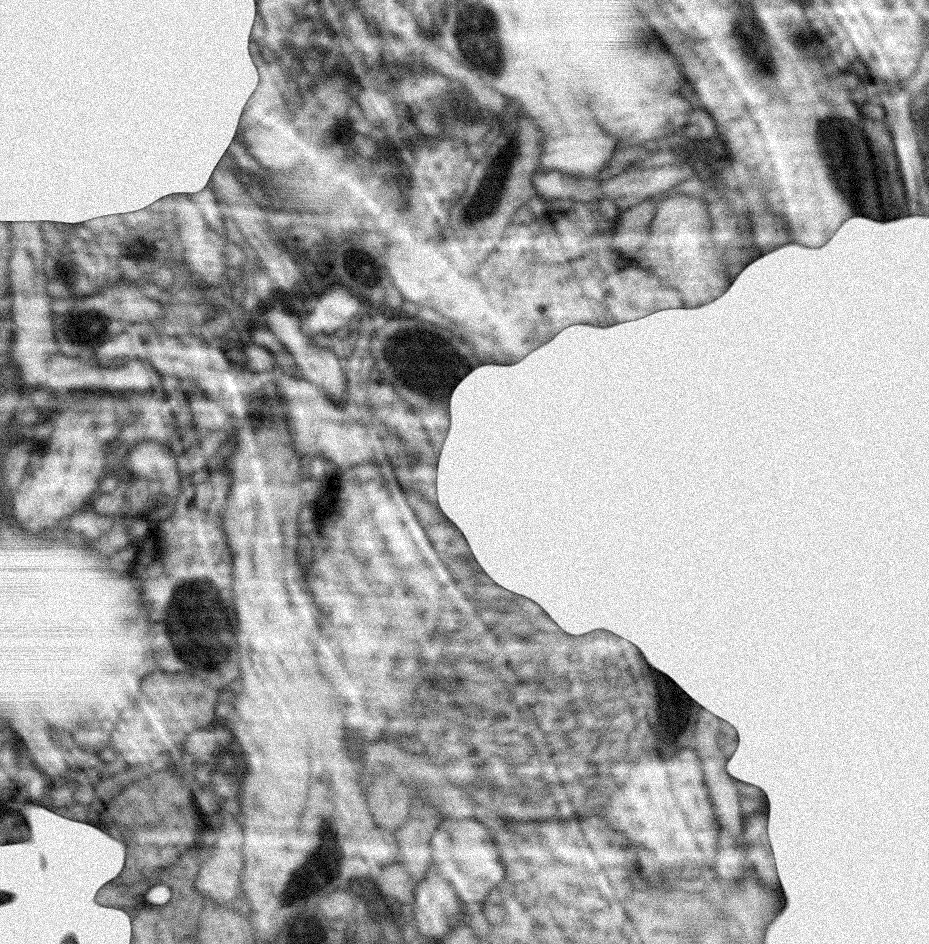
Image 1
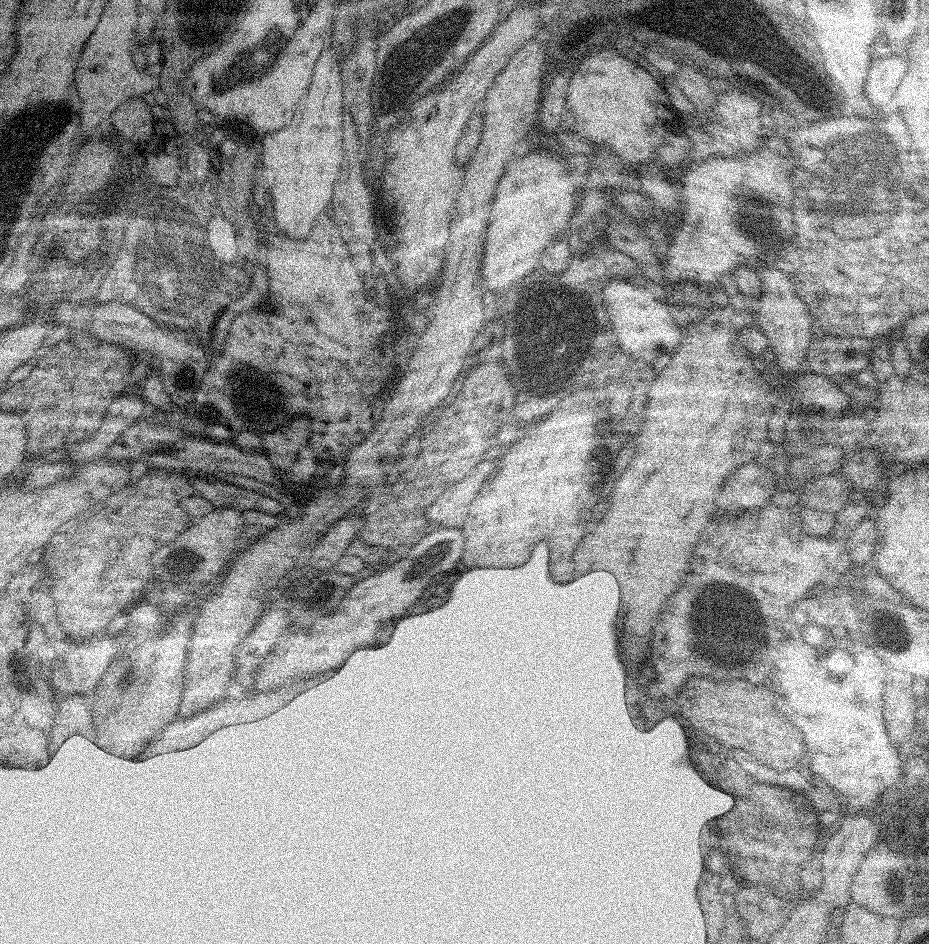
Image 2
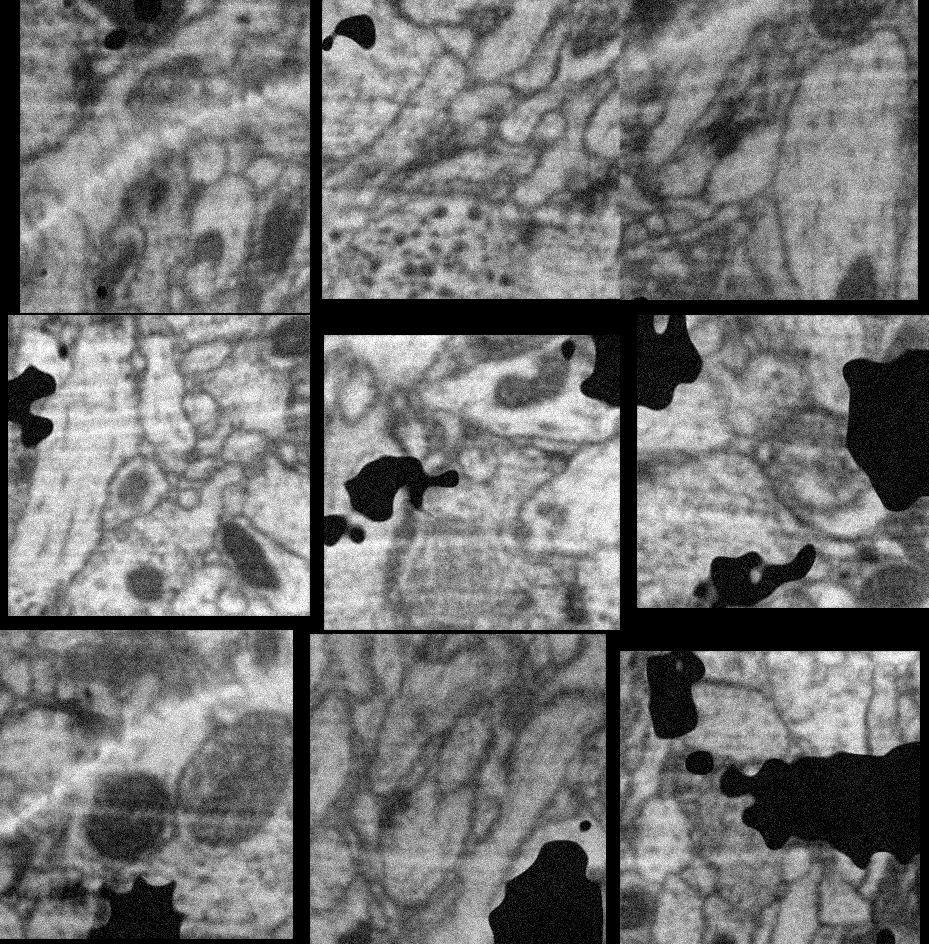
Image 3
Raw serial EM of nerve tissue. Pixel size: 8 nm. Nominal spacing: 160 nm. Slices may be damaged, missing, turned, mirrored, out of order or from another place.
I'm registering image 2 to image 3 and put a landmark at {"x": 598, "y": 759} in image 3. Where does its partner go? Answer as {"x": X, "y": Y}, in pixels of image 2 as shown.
{"x": 570, "y": 68}

